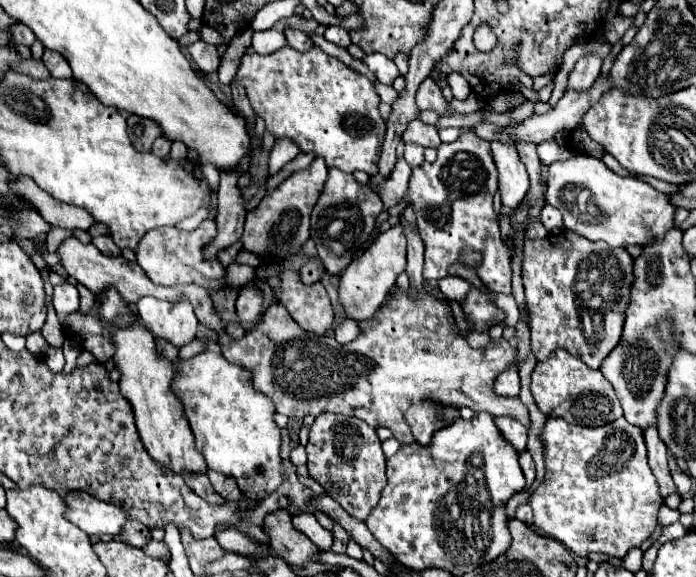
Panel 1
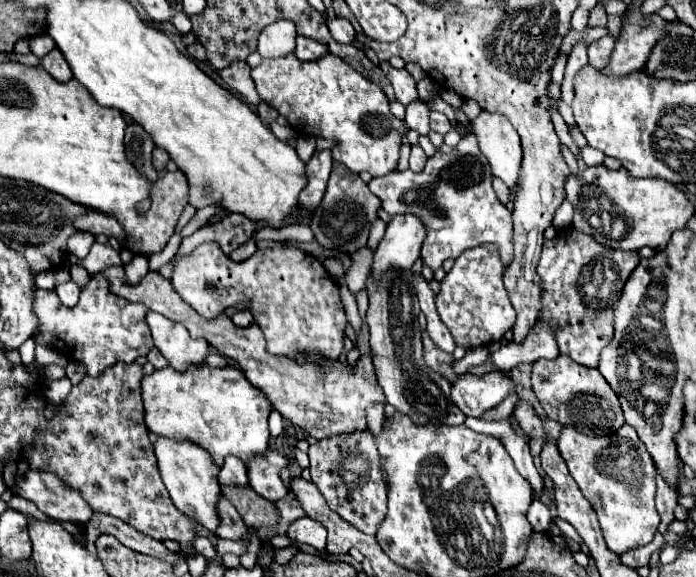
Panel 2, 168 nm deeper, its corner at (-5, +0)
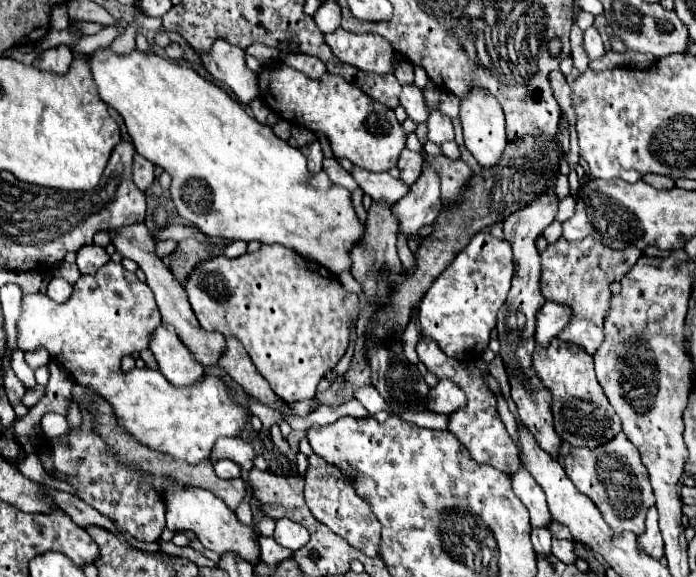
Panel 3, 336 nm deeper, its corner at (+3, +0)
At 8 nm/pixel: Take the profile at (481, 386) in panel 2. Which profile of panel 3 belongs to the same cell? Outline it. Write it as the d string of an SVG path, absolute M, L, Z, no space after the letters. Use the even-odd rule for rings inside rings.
M443 379L439 381L427 395L427 401L425 401L425 407L433 413L453 413L457 411L457 407L465 405L465 393L455 385L455 383L449 383L449 379Z

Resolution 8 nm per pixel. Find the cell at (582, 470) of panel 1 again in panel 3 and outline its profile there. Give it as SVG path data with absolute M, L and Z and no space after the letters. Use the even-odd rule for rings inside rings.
M623 433L599 449L571 449L571 453L565 457L565 471L575 487L597 505L613 531L633 531L635 535L645 531L645 515L649 507L655 505L655 495L637 447Z

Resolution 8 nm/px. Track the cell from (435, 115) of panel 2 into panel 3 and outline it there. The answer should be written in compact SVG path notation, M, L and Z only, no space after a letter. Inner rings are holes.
M433 111L429 115L427 129L429 129L429 141L435 145L443 145L445 141L453 141L451 119L447 115L443 115L441 111Z

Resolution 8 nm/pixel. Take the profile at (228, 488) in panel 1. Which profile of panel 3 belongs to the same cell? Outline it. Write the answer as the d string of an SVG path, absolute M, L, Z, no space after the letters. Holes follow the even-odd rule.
M217 461L215 465L215 473L221 477L221 479L235 479L235 477L241 477L241 467L237 467L237 463L233 461Z

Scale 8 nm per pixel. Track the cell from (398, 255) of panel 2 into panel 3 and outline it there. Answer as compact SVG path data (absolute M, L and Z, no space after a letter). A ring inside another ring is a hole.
M423 161L419 179L411 185L409 195L395 203L393 213L399 217L399 231L409 237L415 235L421 227L431 225L439 211L443 209L441 203L441 189L439 189L439 175L427 161Z

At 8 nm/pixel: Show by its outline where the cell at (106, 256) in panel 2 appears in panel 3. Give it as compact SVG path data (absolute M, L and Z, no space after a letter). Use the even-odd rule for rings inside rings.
M85 245L77 251L77 267L81 275L95 275L105 263L109 261L109 255L99 245Z

